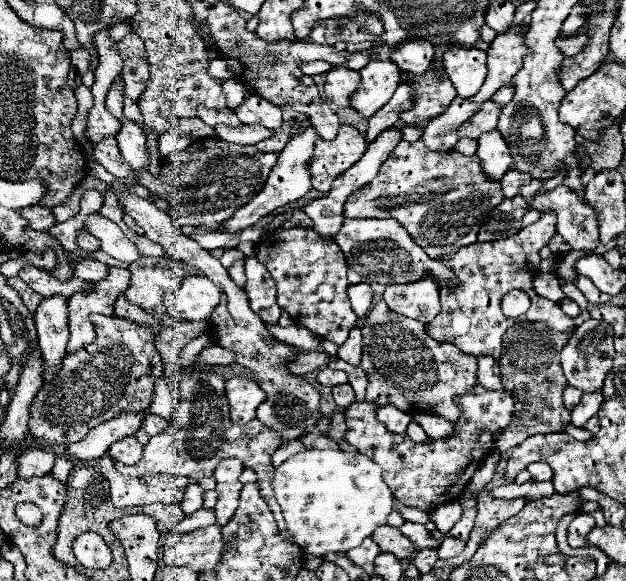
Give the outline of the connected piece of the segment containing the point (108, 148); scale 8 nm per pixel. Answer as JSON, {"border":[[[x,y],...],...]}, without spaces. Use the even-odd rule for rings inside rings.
{"border":[[[107,137],[105,141],[99,141],[89,159],[103,165],[117,179],[129,179],[133,175],[133,169],[129,167],[129,163],[121,157],[121,153],[117,149],[117,139],[115,137]]]}

